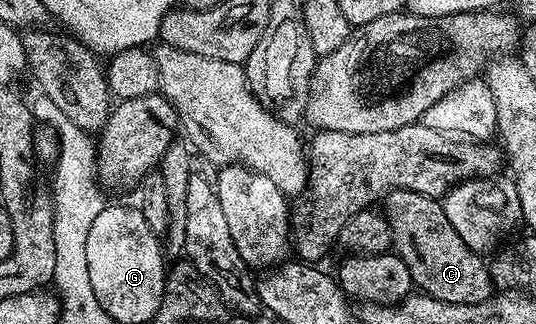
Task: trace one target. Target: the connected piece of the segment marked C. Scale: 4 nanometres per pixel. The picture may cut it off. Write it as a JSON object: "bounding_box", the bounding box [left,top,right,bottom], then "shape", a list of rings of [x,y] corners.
{"bounding_box":[382,190,494,305],"shape":[[[389,190],[382,202],[382,210],[392,229],[392,245],[394,253],[410,268],[413,283],[423,293],[440,301],[456,305],[470,305],[484,302],[494,293],[492,271],[486,265],[485,259],[479,253],[466,246],[465,241],[454,230],[447,219],[443,205],[430,196],[422,196],[422,192],[409,190]]]}

